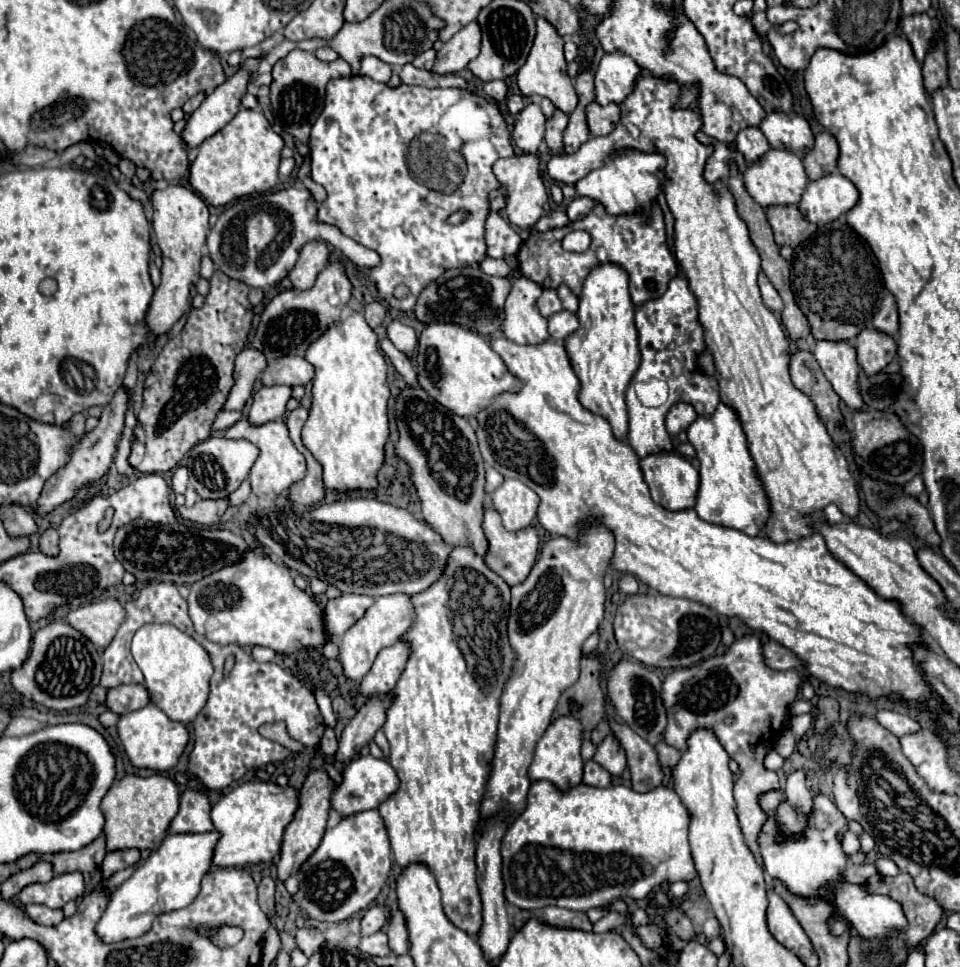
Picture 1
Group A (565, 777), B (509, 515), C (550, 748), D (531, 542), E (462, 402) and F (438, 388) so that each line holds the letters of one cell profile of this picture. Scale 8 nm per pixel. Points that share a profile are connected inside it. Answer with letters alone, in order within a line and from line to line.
A C
B
D
E F

